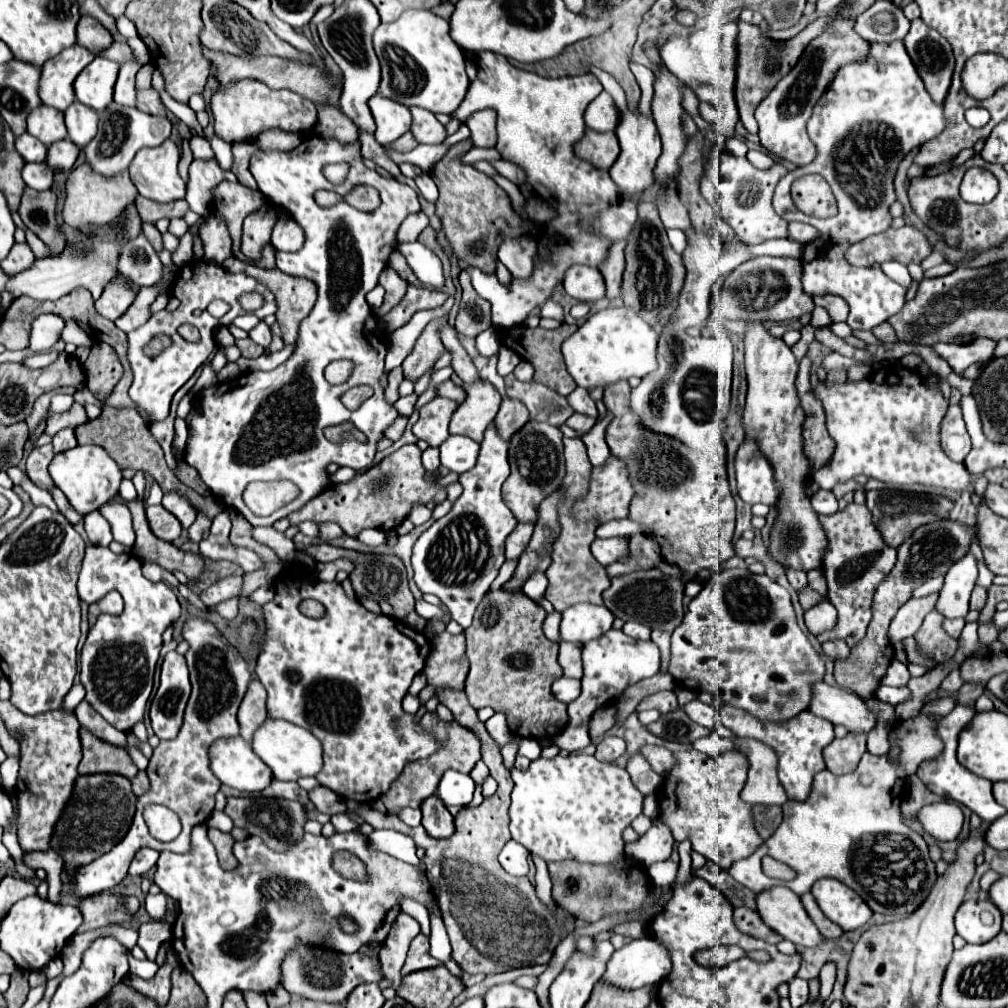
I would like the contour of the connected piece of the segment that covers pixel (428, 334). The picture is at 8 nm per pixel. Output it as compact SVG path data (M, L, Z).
M441 316L441 318L435 318L431 320L421 336L417 338L411 354L403 360L403 372L405 372L405 378L411 378L411 380L419 380L421 374L425 374L427 370L433 368L435 360L441 356L443 352L443 344L441 344L441 338L439 338L439 332L441 332L441 326L445 326L445 322L449 320L449 316Z

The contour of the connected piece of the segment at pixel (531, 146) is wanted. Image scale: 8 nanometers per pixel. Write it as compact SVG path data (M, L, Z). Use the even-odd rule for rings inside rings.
M479 52L477 56L477 78L469 84L463 102L452 115L464 124L471 114L478 111L478 104L483 104L483 108L493 108L497 112L495 150L503 160L517 164L525 172L527 184L557 212L557 218L545 226L543 236L539 238L539 244L551 254L547 258L541 254L537 256L529 278L511 278L511 284L503 286L497 282L495 274L469 266L471 282L477 294L491 302L493 326L509 328L521 324L535 308L539 308L541 318L557 318L563 322L563 308L553 300L553 290L563 282L567 266L587 264L599 268L613 244L595 230L593 220L599 212L619 202L617 186L611 182L609 172L593 168L589 162L583 162L573 154L575 142L585 136L583 112L589 102L603 92L603 86L593 74L543 78L535 72L511 66L501 54Z

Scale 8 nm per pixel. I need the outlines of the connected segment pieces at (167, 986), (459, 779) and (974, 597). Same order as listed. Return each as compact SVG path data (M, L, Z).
M169 950L167 952L167 962L165 966L159 968L159 972L155 974L155 978L151 980L143 980L143 978L137 978L135 974L127 974L123 978L123 982L131 988L135 988L137 992L145 994L147 998L155 1000L157 1006L165 1006L169 1002L169 992L171 992L171 972L173 968L177 966L177 954L175 950Z
M447 770L439 782L437 798L445 806L467 806L473 800L475 782L469 774L461 774L457 770Z
M977 586L971 593L969 601L970 610L981 610L985 606L985 602L987 602L987 590Z

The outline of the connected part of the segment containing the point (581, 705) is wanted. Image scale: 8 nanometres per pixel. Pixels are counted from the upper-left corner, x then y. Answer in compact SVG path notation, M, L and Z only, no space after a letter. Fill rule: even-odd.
M609 630L597 640L589 640L583 644L583 678L581 678L581 696L569 706L571 724L579 726L581 722L589 722L593 714L615 702L617 696L631 684L637 684L643 678L655 676L661 668L661 652L659 646L651 640L635 640L625 636L621 630Z

